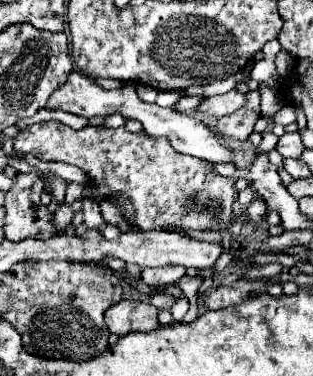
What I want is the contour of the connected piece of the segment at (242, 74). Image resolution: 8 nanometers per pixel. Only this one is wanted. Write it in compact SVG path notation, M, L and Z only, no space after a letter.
M240 69L238 75L232 75L228 81L222 81L222 83L210 83L210 85L202 85L202 87L188 87L184 93L186 95L196 95L196 97L212 97L212 95L220 95L220 93L226 93L230 89L234 89L234 85L238 81L246 81L246 71Z

